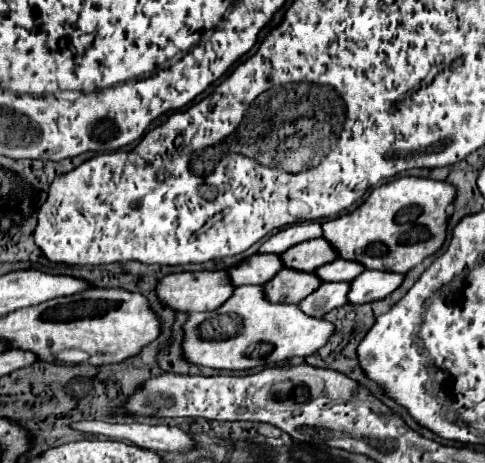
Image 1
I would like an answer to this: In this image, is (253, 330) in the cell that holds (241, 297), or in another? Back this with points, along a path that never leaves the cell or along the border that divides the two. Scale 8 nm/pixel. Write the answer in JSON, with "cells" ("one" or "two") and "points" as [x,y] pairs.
{"cells":"one","points":[[254,312]]}

